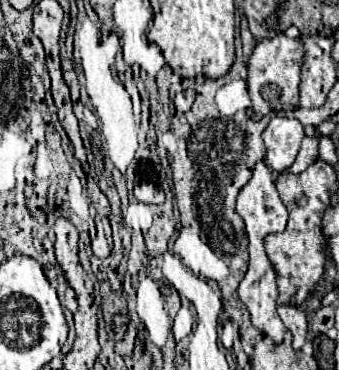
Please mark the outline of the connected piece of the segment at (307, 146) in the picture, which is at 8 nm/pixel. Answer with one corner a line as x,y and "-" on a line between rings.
305,137
303,143
301,143
301,149
297,153
297,159
289,167
289,171
297,175
297,173
305,171
311,163
315,163
317,161
317,145
319,145
319,139
317,137

